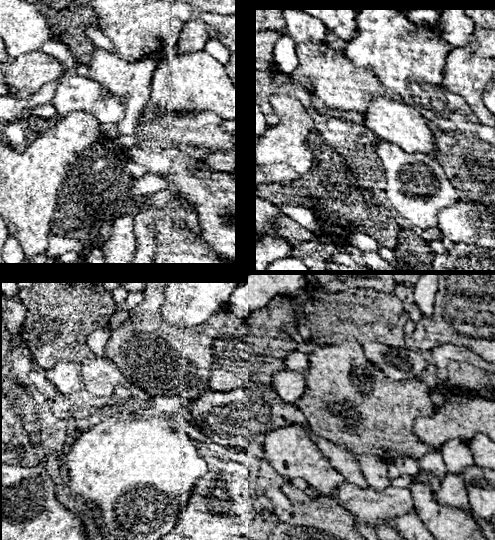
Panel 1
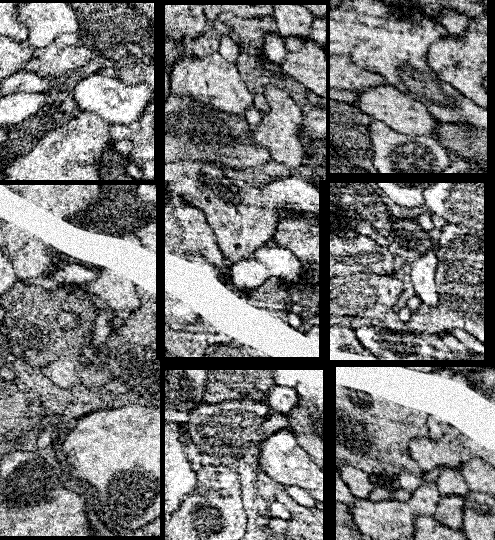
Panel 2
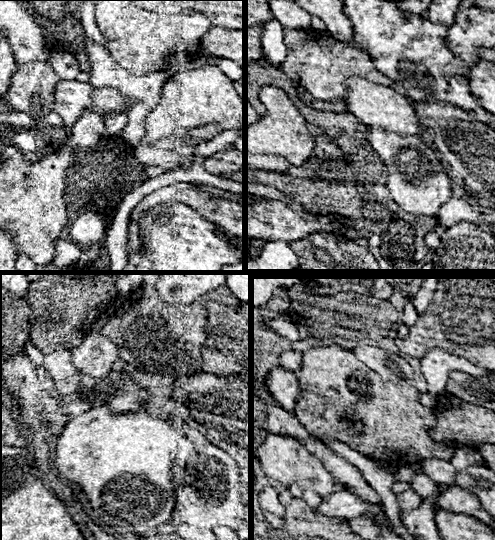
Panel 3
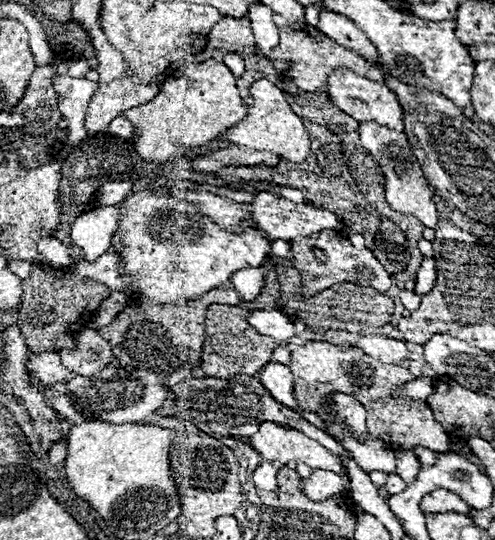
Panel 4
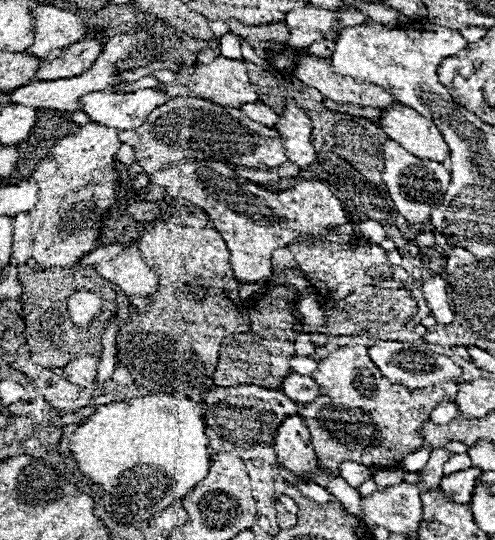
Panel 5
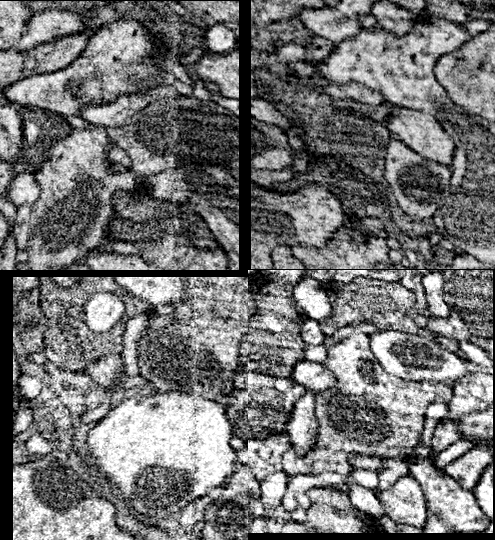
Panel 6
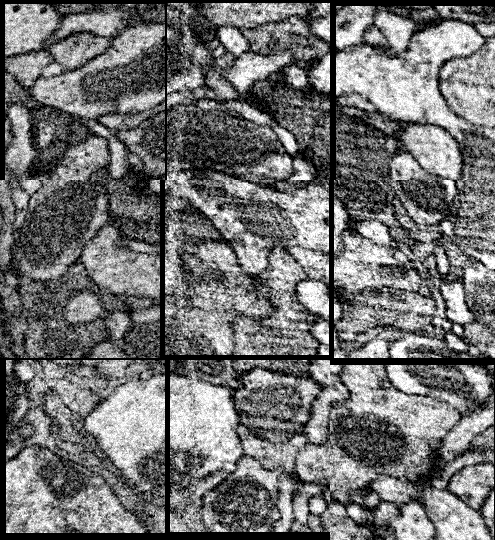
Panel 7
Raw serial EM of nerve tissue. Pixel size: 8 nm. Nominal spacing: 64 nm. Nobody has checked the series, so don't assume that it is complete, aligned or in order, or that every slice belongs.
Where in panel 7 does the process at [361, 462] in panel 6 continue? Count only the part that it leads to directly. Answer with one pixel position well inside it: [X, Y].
[390, 490]

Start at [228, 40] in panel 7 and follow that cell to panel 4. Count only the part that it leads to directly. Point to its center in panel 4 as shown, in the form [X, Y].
[236, 65]

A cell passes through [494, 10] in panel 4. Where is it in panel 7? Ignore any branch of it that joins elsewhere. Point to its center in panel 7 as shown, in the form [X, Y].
[484, 88]

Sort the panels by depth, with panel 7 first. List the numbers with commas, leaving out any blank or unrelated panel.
7, 6, 5, 2, 1, 3, 4

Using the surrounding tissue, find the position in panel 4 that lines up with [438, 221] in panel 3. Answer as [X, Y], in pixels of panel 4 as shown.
[428, 228]

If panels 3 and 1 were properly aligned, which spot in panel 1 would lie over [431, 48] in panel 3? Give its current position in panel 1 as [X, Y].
[438, 62]

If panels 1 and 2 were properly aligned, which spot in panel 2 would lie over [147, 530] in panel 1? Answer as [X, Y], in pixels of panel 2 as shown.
[136, 520]

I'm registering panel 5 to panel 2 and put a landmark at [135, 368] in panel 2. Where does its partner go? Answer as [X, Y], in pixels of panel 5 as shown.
[140, 362]

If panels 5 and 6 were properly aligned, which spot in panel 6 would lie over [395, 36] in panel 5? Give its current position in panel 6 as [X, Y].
[393, 31]

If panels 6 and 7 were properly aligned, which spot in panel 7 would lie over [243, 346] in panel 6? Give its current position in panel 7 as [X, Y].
[232, 331]

